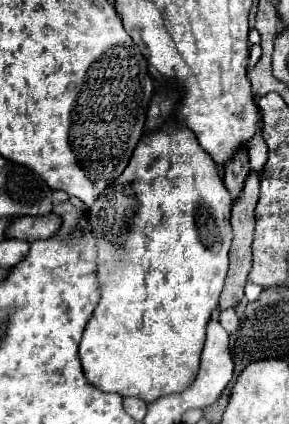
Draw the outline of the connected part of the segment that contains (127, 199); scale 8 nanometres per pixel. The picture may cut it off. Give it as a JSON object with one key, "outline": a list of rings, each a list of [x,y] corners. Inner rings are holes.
{"outline":[[[171,118],[139,140],[129,166],[89,208],[89,216],[99,240],[97,272],[101,300],[79,344],[85,378],[105,392],[137,396],[145,402],[185,390],[195,378],[205,342],[205,326],[217,308],[227,274],[231,194],[223,184],[219,166],[201,148],[197,136],[177,118]]]}

